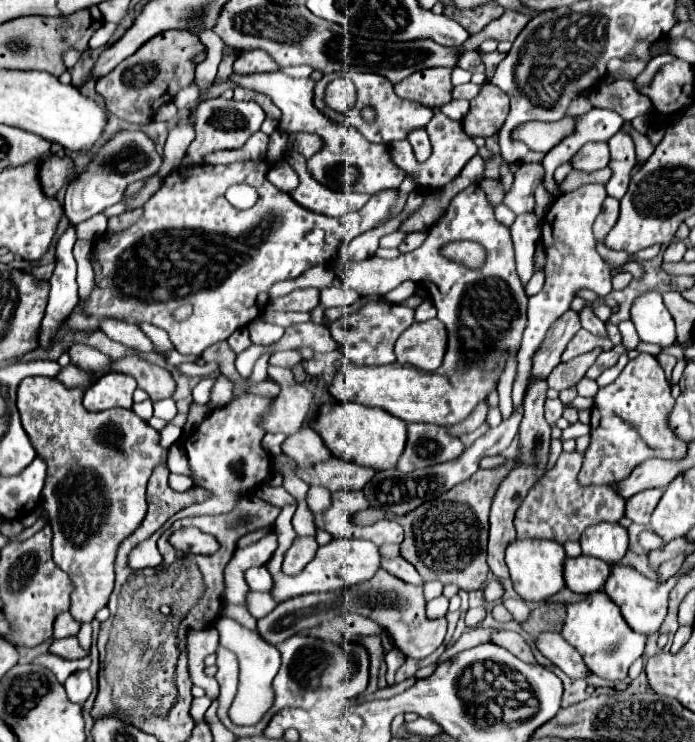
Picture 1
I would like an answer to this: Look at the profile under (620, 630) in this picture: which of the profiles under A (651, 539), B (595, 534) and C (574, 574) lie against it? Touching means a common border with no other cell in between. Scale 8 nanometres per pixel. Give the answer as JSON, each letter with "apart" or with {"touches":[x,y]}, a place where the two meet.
{"A":"apart","B":"apart","C":{"touches":[594,591]}}

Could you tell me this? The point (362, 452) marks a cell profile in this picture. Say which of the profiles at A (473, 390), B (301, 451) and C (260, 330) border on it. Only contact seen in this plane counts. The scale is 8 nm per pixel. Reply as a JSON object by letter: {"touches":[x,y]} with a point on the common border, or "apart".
{"A":{"touches":[374,406]},"B":{"touches":[321,438]},"C":"apart"}

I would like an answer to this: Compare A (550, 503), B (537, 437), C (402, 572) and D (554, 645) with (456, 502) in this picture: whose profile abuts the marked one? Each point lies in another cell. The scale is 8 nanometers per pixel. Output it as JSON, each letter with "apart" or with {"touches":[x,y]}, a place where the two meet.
{"A":"apart","B":{"touches":[488,517]},"C":{"touches":[414,567]},"D":"apart"}

